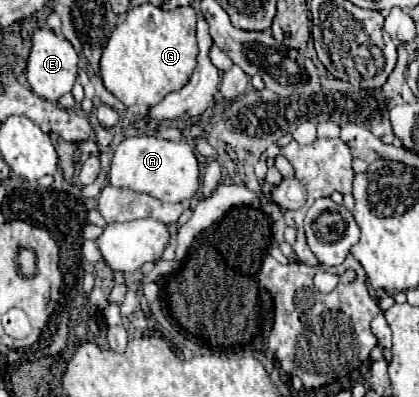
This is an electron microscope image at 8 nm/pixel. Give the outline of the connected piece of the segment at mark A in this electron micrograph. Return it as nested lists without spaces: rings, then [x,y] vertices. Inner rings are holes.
[[[138,135],[124,139],[116,147],[108,179],[114,187],[136,189],[166,203],[184,203],[196,193],[200,171],[194,149],[186,141],[174,143],[154,135]]]

